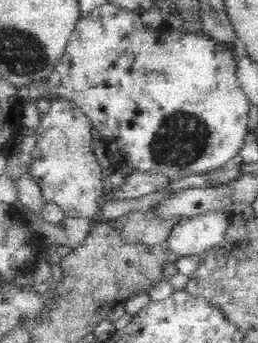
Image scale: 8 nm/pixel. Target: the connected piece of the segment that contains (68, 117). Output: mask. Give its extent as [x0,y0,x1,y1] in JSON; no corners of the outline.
[28,96,110,221]

